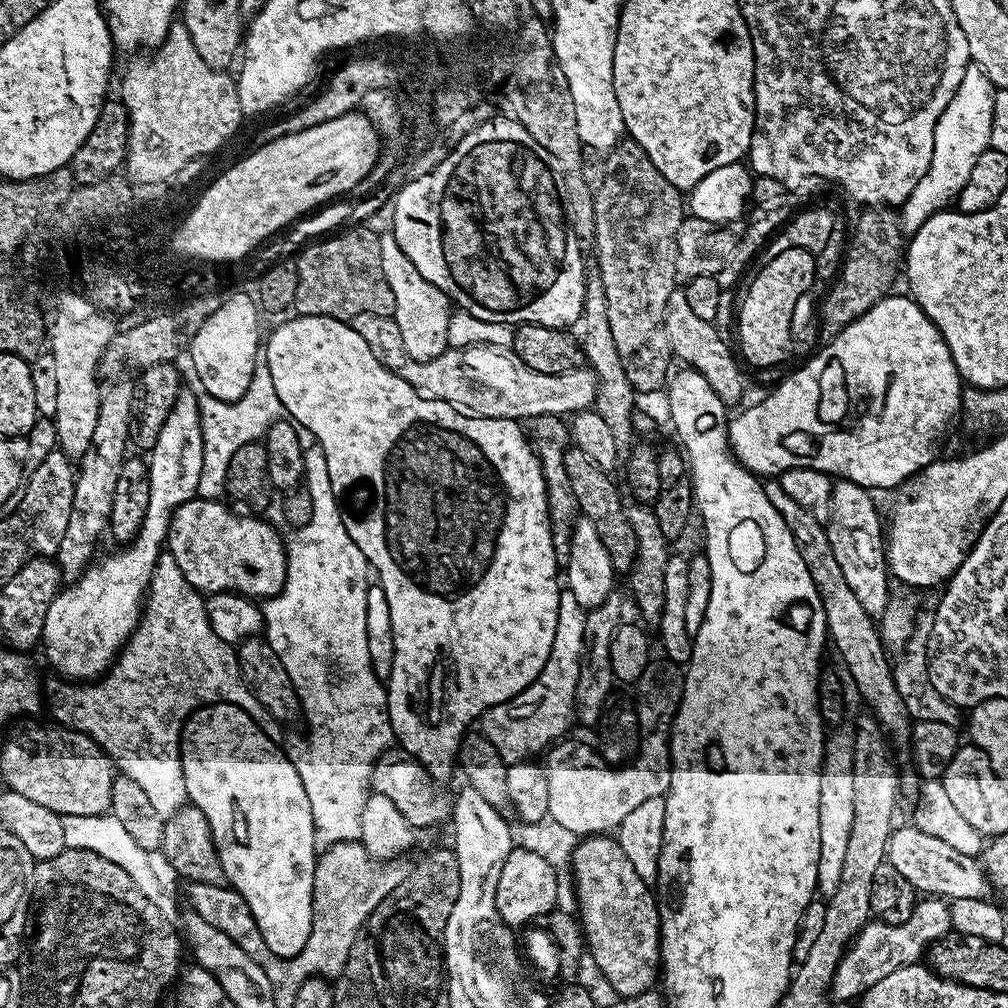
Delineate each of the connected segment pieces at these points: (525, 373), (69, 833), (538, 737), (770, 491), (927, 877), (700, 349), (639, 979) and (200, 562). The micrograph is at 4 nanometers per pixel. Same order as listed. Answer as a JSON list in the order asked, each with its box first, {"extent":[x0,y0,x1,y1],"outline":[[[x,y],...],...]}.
[{"extent":[410,344,597,420],"outline":[[[475,344],[473,348],[454,348],[449,347],[448,351],[441,354],[438,366],[429,367],[427,363],[420,362],[415,365],[416,368],[412,372],[412,376],[410,375],[410,384],[413,389],[419,390],[425,397],[441,400],[443,404],[449,404],[450,406],[454,406],[454,410],[458,410],[459,412],[464,412],[470,418],[502,418],[503,420],[529,420],[535,416],[562,416],[562,414],[568,412],[567,414],[575,414],[579,411],[585,411],[589,409],[596,401],[596,389],[597,389],[597,378],[596,373],[593,372],[589,367],[578,368],[574,371],[568,371],[566,374],[560,375],[548,375],[548,374],[540,374],[537,371],[530,370],[526,367],[519,359],[515,357],[515,355],[511,352],[509,347],[507,348],[495,348],[493,344]]]},{"extent":[60,814,180,921],"outline":[[[100,814],[98,816],[86,817],[76,815],[66,815],[60,820],[60,833],[64,835],[65,848],[77,848],[78,850],[90,850],[100,857],[108,858],[116,866],[125,870],[126,874],[133,879],[138,890],[145,894],[167,920],[177,921],[180,916],[180,909],[175,896],[165,886],[152,866],[151,855],[142,850],[135,842],[134,838],[123,828],[122,822],[114,818],[111,814]]]},{"extent":[483,591,585,762],"outline":[[[561,591],[558,602],[558,630],[554,630],[554,646],[550,650],[546,666],[533,684],[523,688],[514,698],[496,704],[484,713],[483,735],[488,737],[505,762],[531,757],[536,754],[532,752],[539,748],[547,749],[567,733],[564,731],[567,730],[568,723],[573,723],[585,611],[582,606],[578,606],[578,598],[574,598],[572,592]]]},{"extent":[763,479,910,745],"outline":[[[765,479],[763,485],[770,506],[774,506],[778,514],[782,514],[786,526],[794,534],[798,554],[802,554],[802,562],[806,562],[806,570],[810,570],[810,578],[814,578],[814,586],[820,595],[822,610],[826,614],[831,647],[833,644],[837,654],[844,659],[844,664],[852,675],[849,676],[851,683],[856,685],[859,699],[861,701],[864,699],[868,703],[867,709],[876,717],[876,721],[890,737],[893,745],[907,745],[910,740],[910,713],[896,689],[896,683],[892,677],[893,667],[890,665],[890,660],[888,664],[890,658],[884,644],[880,641],[877,621],[870,614],[866,614],[866,610],[862,610],[862,602],[858,602],[854,590],[850,590],[850,586],[846,583],[838,561],[834,558],[834,550],[828,541],[825,525],[821,521],[820,524],[816,521],[819,519],[814,512],[794,502],[794,498],[790,498],[790,494],[782,490],[779,479]]]},{"extent":[884,827,989,902],"outline":[[[893,827],[884,855],[890,866],[894,866],[917,893],[925,897],[951,902],[958,898],[985,898],[989,895],[988,875],[977,857],[958,854],[958,850],[953,850],[947,842],[934,838],[934,834],[926,834],[918,827]]]},{"extent":[664,288,746,406],"outline":[[[682,288],[673,289],[670,298],[667,299],[664,325],[667,328],[667,336],[671,339],[673,355],[696,368],[694,370],[706,378],[708,385],[715,390],[726,406],[737,405],[746,385],[745,379],[742,380],[740,368],[729,346],[714,328],[716,326],[695,314]]]},{"extent":[571,834,660,998],"outline":[[[608,834],[585,835],[572,852],[571,870],[574,904],[577,909],[580,907],[578,923],[587,955],[588,952],[592,955],[597,970],[620,998],[641,996],[653,987],[652,983],[657,983],[660,967],[660,906],[649,881],[638,878],[634,866],[630,866],[630,858],[622,854],[622,846]]]},{"extent":[166,498,288,598],"outline":[[[193,498],[186,501],[172,516],[166,548],[171,552],[174,562],[178,562],[178,570],[182,570],[186,582],[190,582],[190,586],[201,594],[234,592],[249,598],[276,596],[282,590],[288,569],[288,553],[282,536],[280,540],[279,534],[266,521],[252,517],[255,515],[239,516],[220,503],[224,502],[219,499]]]}]

